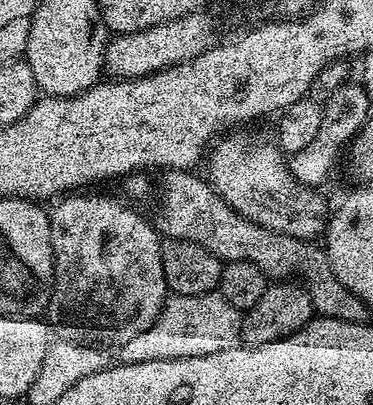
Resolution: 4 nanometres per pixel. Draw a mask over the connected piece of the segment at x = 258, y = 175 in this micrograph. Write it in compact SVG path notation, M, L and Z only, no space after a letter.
M276 146L261 147L258 151L233 151L229 159L213 163L212 186L247 221L263 225L280 235L313 241L327 226L331 207L325 204L320 190L301 184L292 176L286 156Z

